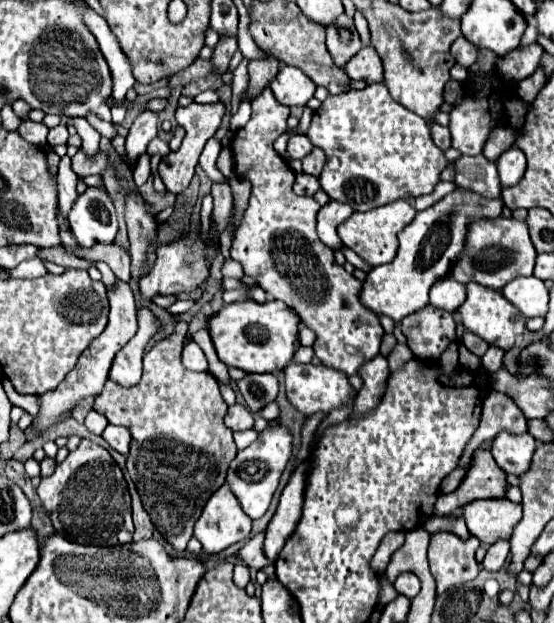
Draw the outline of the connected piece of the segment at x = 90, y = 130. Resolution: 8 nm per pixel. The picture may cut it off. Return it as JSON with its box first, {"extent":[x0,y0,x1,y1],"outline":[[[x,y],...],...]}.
{"extent":[66,119,100,157],"outline":[[[66,119],[66,123],[74,125],[78,129],[78,135],[82,139],[82,151],[86,157],[94,157],[98,153],[98,143],[100,143],[100,133],[86,121],[86,119]]]}

